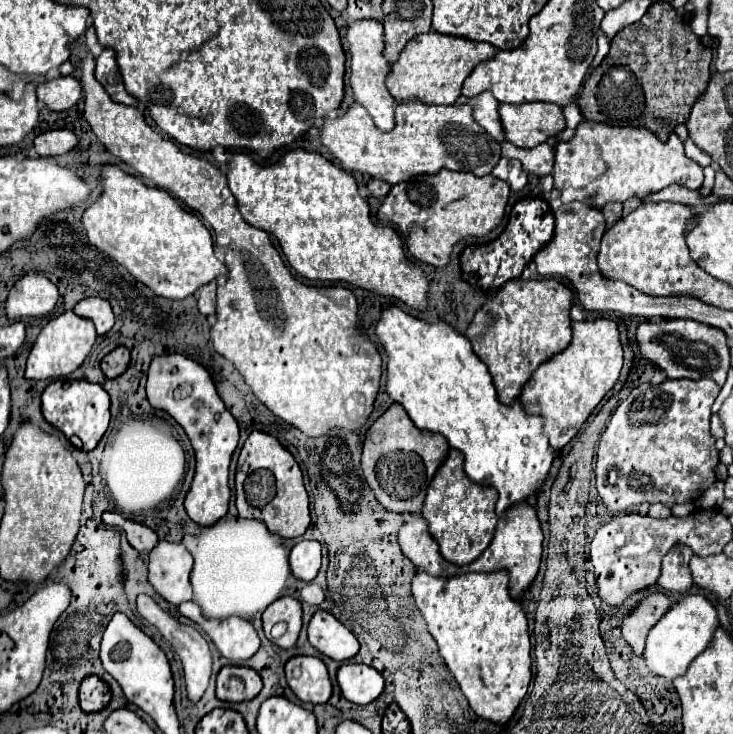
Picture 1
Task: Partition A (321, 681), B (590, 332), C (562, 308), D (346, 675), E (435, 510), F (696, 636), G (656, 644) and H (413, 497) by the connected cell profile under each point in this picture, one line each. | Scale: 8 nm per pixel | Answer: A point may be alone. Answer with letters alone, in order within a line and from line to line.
A
B
C
D
E
F G
H

